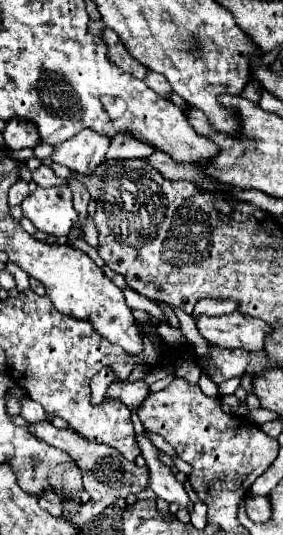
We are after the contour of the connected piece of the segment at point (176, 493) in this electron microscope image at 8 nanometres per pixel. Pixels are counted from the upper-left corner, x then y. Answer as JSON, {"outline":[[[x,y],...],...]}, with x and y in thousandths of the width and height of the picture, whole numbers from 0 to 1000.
{"outline":[[[484,813],[484,824],[498,836],[498,850],[512,854],[527,884],[534,884],[527,914],[541,914],[555,929],[583,933],[590,940],[625,940],[640,951],[668,951],[668,959],[682,959],[682,940],[647,903],[633,903],[618,888],[604,884],[604,877],[555,858],[555,836],[519,821],[519,813]]]}

